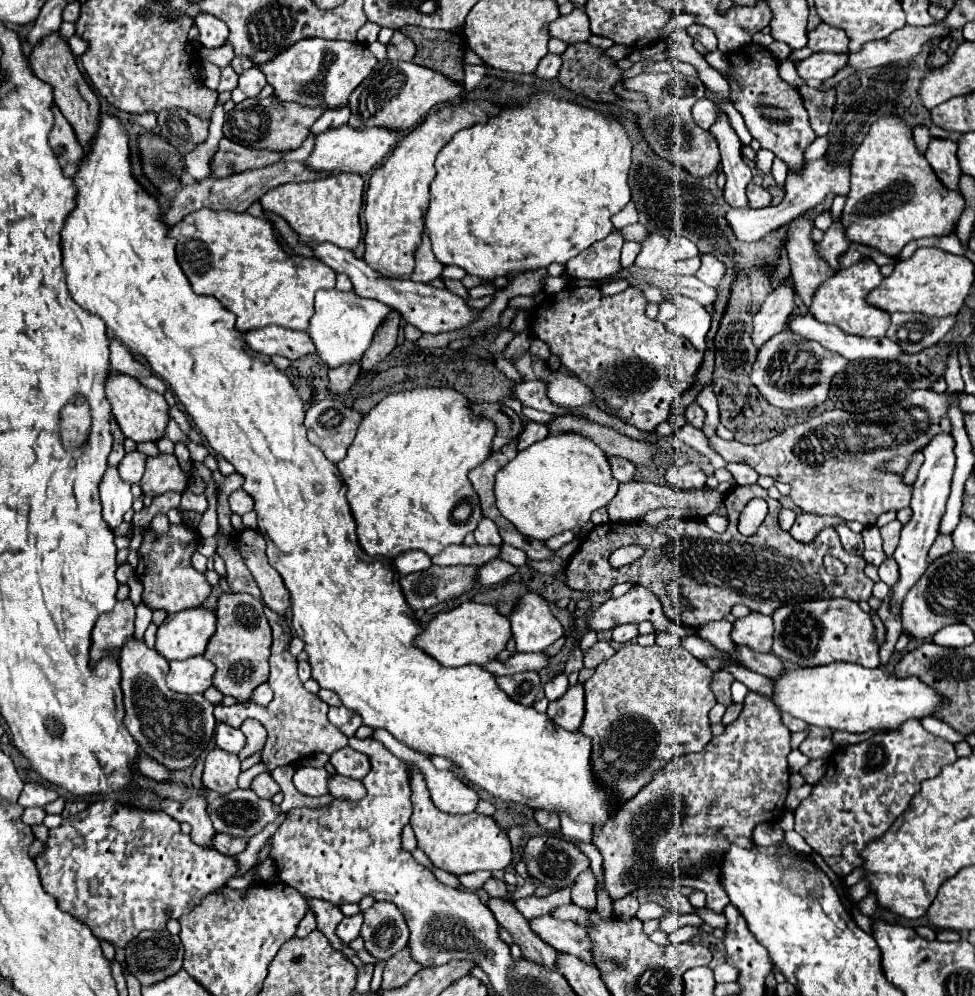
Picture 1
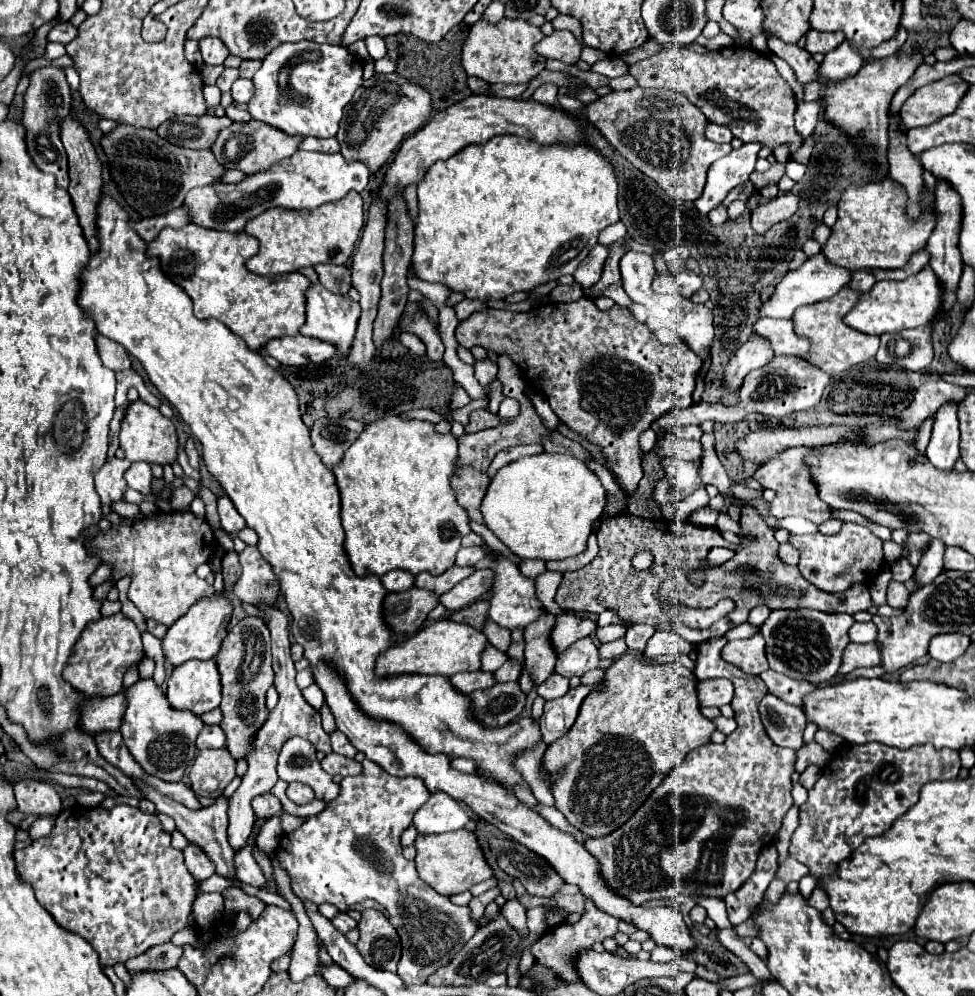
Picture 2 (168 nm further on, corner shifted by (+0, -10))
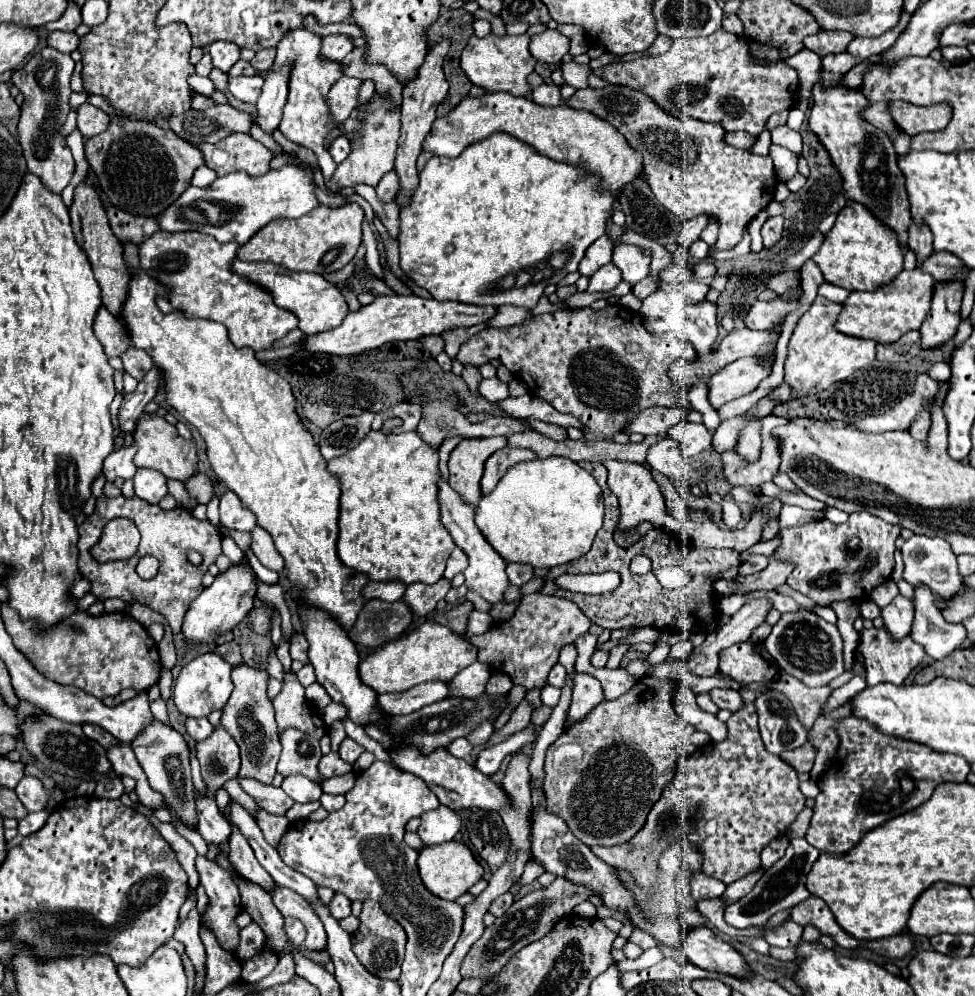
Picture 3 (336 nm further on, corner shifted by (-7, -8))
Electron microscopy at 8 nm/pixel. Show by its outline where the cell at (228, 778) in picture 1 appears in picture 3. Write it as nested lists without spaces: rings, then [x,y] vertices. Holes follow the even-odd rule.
[[[218,726],[212,736],[196,744],[196,756],[210,794],[216,794],[228,780],[238,778],[240,750],[234,738],[222,726]]]

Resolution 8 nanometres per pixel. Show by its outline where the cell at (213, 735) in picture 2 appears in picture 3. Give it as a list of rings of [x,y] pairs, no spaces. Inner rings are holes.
[[[188,718],[186,730],[194,740],[200,742],[200,740],[206,740],[214,732],[214,726],[208,722],[208,718]]]

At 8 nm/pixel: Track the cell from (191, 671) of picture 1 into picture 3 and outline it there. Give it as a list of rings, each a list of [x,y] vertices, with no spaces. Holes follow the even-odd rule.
[[[208,652],[202,654],[194,660],[190,660],[178,674],[176,684],[174,684],[174,704],[184,716],[208,716],[214,710],[222,710],[224,704],[228,702],[228,696],[232,694],[232,680],[230,680],[230,670],[232,666],[218,654]]]

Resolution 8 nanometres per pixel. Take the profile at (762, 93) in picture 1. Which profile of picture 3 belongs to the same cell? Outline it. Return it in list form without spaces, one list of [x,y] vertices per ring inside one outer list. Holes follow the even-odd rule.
[[[720,28],[706,38],[678,38],[672,48],[654,58],[614,62],[594,70],[610,84],[630,86],[646,92],[664,110],[686,114],[704,122],[718,122],[726,132],[744,130],[758,136],[774,112],[790,110],[798,102],[800,82],[796,70],[782,62],[758,62],[744,38]]]

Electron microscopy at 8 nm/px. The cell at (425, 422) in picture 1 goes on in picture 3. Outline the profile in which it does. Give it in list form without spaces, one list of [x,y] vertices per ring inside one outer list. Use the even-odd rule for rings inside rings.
[[[372,430],[356,448],[346,452],[340,458],[328,462],[328,470],[336,474],[342,482],[340,496],[340,536],[338,536],[338,556],[340,560],[368,574],[370,580],[402,580],[406,584],[424,582],[434,584],[444,574],[444,564],[456,548],[452,536],[442,526],[440,520],[440,504],[438,504],[438,448],[424,444],[422,436],[414,432],[388,432]]]

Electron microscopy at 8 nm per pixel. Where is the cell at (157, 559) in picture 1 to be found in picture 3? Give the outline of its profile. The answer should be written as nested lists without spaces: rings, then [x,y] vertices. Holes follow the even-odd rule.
[[[124,496],[118,498],[98,498],[96,502],[96,512],[78,528],[80,532],[80,540],[78,540],[78,548],[80,548],[80,558],[78,558],[78,568],[80,574],[84,578],[90,580],[92,584],[92,594],[98,596],[98,600],[106,600],[106,598],[122,598],[128,604],[140,602],[152,610],[156,610],[158,614],[162,614],[172,632],[178,634],[184,614],[188,610],[188,606],[192,604],[194,598],[198,598],[204,590],[202,586],[202,578],[208,570],[208,566],[220,556],[220,542],[222,536],[218,532],[218,528],[210,522],[210,520],[198,520],[192,516],[190,510],[176,506],[174,510],[162,510],[158,504],[148,504],[146,500],[140,498],[130,498],[126,500]],[[114,518],[130,518],[136,522],[142,540],[140,540],[140,548],[138,552],[128,558],[128,560],[110,560],[106,564],[100,564],[92,558],[90,548],[98,542],[100,538],[100,526],[104,522],[110,522]],[[190,550],[196,550],[202,554],[204,564],[194,566],[186,556]],[[144,556],[156,556],[160,560],[160,570],[152,580],[142,580],[136,574],[136,564],[140,558]]]

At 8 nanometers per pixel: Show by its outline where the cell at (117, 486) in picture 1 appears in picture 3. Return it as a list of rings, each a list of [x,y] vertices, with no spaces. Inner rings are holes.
[[[130,446],[130,448],[120,448],[120,450],[114,450],[106,460],[104,460],[104,476],[108,482],[114,482],[114,480],[128,480],[136,474],[136,466],[132,462],[136,454],[136,446]]]

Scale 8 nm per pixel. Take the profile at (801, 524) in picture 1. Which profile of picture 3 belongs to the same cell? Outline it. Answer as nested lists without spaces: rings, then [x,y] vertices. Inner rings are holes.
[[[770,556],[768,560],[770,562],[762,572],[756,572],[752,576],[736,576],[742,582],[742,588],[738,590],[738,594],[746,594],[752,590],[772,590],[778,584],[786,582],[786,578],[792,572],[792,564],[784,560],[776,560],[774,556]]]

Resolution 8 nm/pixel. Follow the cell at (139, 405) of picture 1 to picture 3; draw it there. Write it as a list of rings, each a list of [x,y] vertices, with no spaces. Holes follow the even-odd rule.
[[[144,412],[138,418],[136,424],[136,432],[134,432],[134,444],[138,448],[134,460],[138,468],[154,468],[158,472],[162,472],[166,478],[174,478],[184,482],[186,478],[190,478],[196,472],[196,446],[190,440],[184,440],[182,436],[178,436],[176,426],[172,426],[170,422],[166,422],[162,416],[158,414],[148,414]]]

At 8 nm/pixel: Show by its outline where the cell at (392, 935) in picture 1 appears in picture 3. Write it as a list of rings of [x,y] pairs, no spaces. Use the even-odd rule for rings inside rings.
[[[364,900],[364,908],[360,914],[360,928],[356,934],[352,934],[352,950],[364,964],[364,968],[380,978],[398,980],[400,964],[404,960],[404,944],[406,944],[404,928],[388,914],[384,914],[384,910],[380,908],[380,904],[376,904],[376,900]]]

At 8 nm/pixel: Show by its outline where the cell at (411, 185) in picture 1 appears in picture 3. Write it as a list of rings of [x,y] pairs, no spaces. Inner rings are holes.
[[[490,92],[480,98],[464,98],[454,110],[450,110],[444,118],[436,118],[432,124],[432,132],[426,136],[422,150],[434,156],[456,158],[470,144],[480,142],[494,132],[512,134],[518,140],[534,146],[540,154],[558,160],[570,162],[586,168],[588,172],[596,172],[602,176],[604,188],[618,194],[628,182],[632,182],[642,172],[642,156],[634,152],[626,138],[616,132],[608,122],[598,116],[568,108],[564,104],[556,108],[544,108],[530,98],[518,98],[506,92]]]

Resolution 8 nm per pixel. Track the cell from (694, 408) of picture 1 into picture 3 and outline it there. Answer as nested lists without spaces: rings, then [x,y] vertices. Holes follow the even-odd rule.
[[[682,420],[674,428],[670,428],[668,436],[676,438],[680,442],[684,456],[696,456],[712,444],[712,434],[706,430],[706,426],[694,424],[688,420]]]

